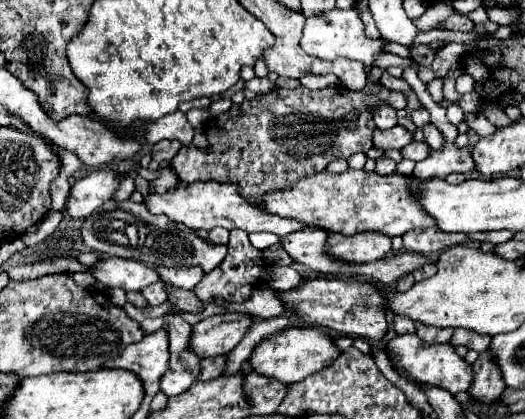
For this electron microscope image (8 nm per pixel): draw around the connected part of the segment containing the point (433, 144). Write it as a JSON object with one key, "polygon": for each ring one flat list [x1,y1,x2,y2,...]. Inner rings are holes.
{"polygon":[[428,122,428,124,422,128,422,134,424,134,424,140,428,142,428,146,430,146,432,150,440,150,440,148,444,146,444,138,442,138,440,130,438,130,432,122]]}

